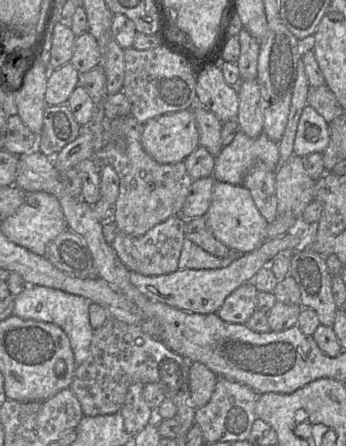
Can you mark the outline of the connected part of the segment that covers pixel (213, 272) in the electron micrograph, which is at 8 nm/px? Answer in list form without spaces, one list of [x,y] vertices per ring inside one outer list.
[[[300,220],[300,225],[297,229],[289,229],[282,236],[265,240],[256,250],[242,255],[224,268],[205,270],[178,269],[173,273],[159,276],[144,276],[130,271],[130,282],[150,300],[195,314],[217,313],[225,299],[234,290],[246,282],[253,281],[256,273],[262,267],[268,266],[278,253],[292,253],[298,249],[306,249],[303,245],[312,240],[314,226],[316,225],[301,225]]]

